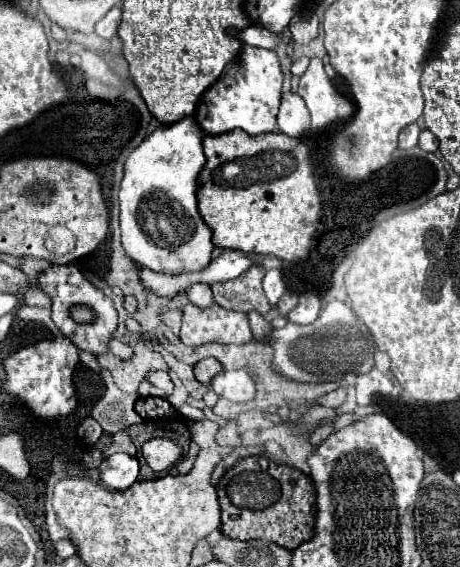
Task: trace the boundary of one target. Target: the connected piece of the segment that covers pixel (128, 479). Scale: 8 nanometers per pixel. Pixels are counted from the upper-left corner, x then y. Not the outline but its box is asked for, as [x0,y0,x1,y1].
[98,453,140,491]

